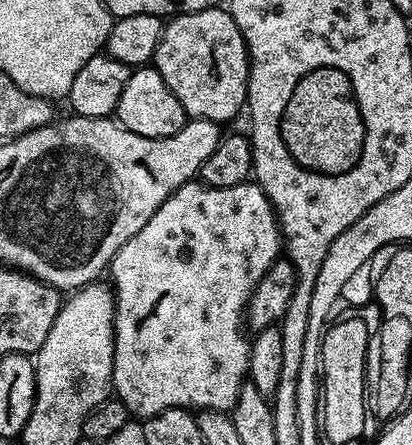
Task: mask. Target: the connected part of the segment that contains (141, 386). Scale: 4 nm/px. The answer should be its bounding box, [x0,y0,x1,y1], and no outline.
[108,180,280,420]

